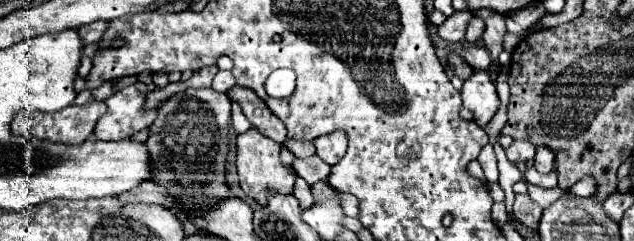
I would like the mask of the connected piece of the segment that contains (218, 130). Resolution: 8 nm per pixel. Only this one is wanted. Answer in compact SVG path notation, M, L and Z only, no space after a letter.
M191 88L165 100L151 126L153 136L147 140L147 148L153 154L155 184L167 186L185 204L209 204L209 200L229 198L231 188L221 184L229 154L229 128L231 100L213 88Z

